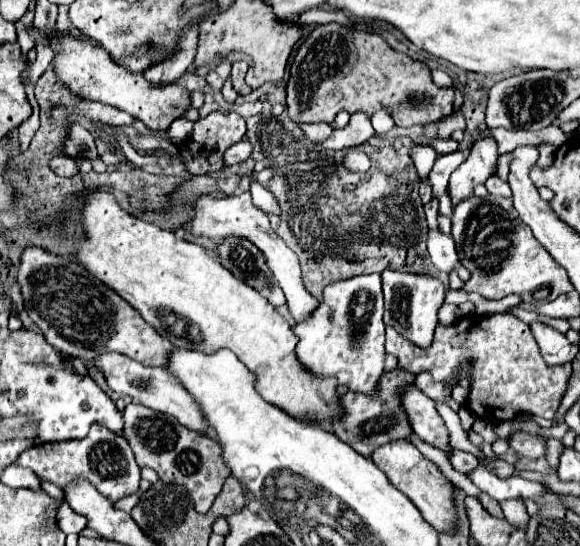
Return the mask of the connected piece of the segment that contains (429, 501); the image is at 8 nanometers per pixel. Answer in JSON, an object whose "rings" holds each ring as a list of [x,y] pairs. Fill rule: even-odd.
{"rings":[[[393,440],[385,446],[377,446],[373,452],[373,462],[385,472],[389,482],[401,490],[421,512],[421,516],[435,530],[453,530],[455,528],[455,506],[453,506],[453,484],[439,472],[439,468],[423,458],[423,454],[411,446],[409,440]]]}

